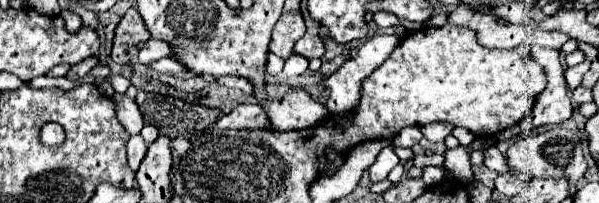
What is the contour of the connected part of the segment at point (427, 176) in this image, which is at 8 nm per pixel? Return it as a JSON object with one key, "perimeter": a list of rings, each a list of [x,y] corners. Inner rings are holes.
{"perimeter":[[[425,166],[425,172],[421,176],[421,180],[427,184],[427,186],[435,186],[439,184],[441,180],[445,178],[445,170],[441,166]]]}

